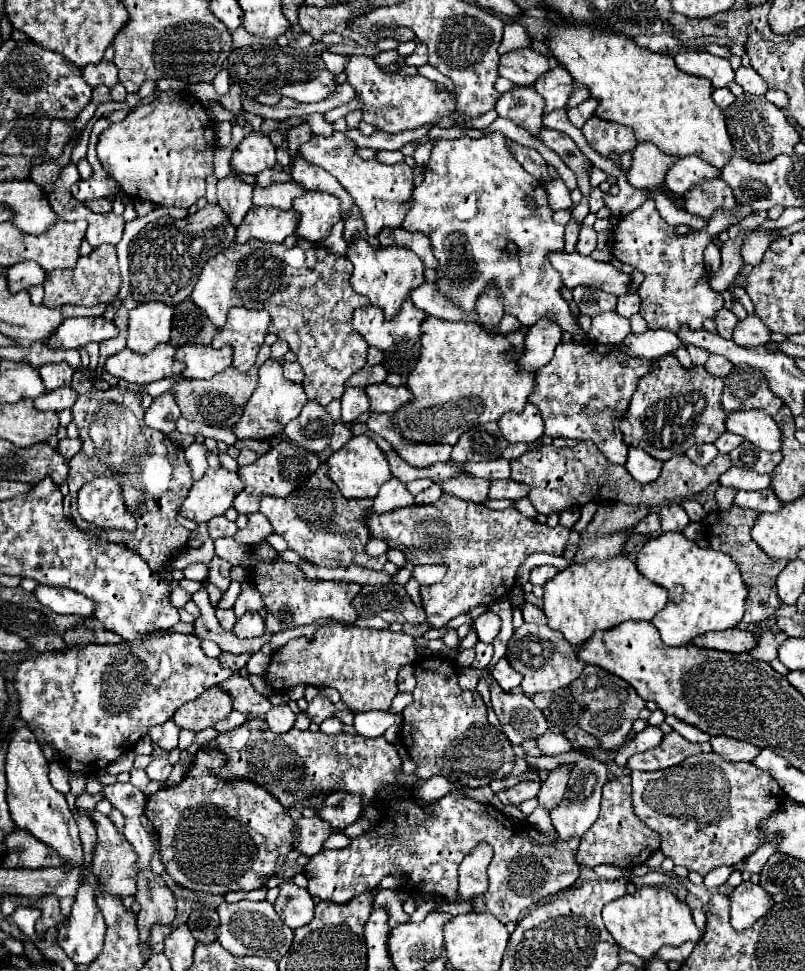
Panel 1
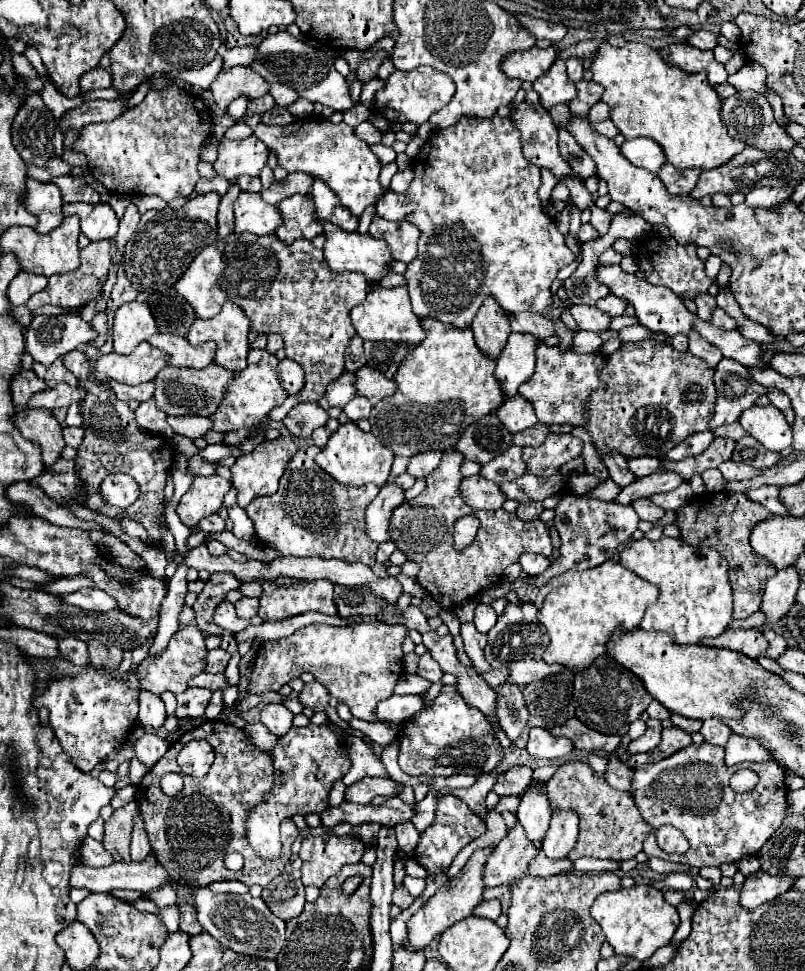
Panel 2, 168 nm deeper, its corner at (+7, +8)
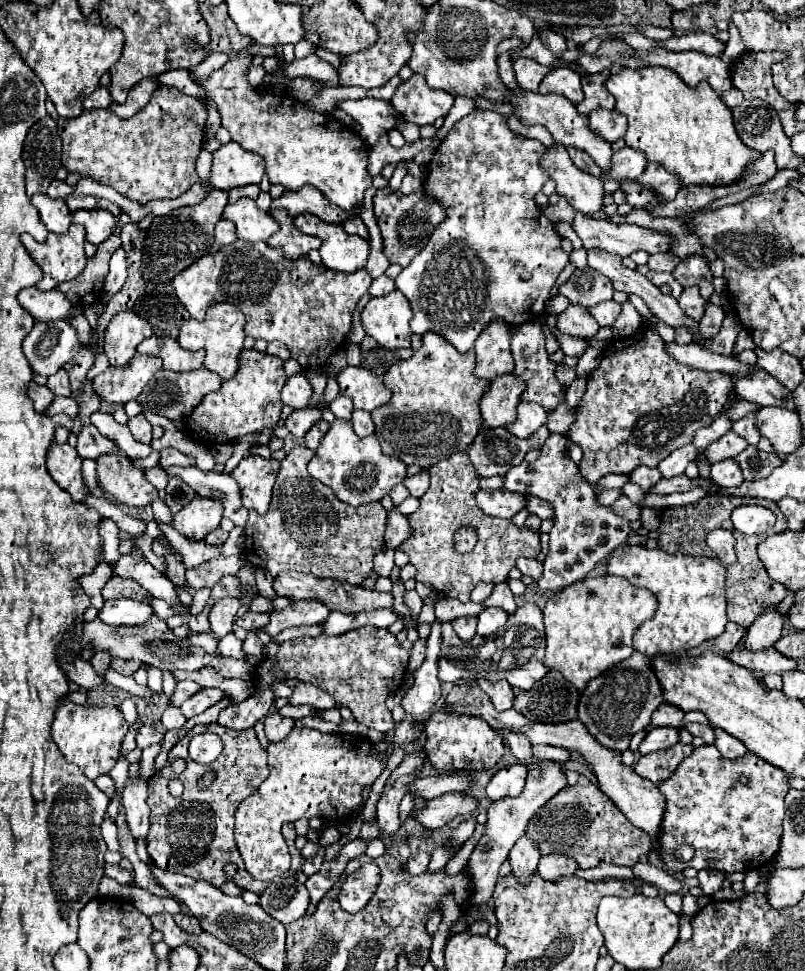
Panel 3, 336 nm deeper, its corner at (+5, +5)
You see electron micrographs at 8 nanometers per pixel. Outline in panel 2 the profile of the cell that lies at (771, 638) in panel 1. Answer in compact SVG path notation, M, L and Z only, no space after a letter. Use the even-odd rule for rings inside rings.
M770 628L762 630L762 634L764 634L764 638L768 640L768 648L766 648L764 656L768 656L768 658L778 658L778 656L786 650L786 640L784 640L784 636L778 634L778 632L774 632L774 630L770 630Z

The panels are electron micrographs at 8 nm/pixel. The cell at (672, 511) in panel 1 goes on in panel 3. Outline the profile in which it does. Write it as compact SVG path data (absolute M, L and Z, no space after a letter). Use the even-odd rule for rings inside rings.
M620 495L620 497L610 505L610 509L612 509L618 517L622 517L622 519L628 519L628 521L640 519L640 507L634 505L626 495Z

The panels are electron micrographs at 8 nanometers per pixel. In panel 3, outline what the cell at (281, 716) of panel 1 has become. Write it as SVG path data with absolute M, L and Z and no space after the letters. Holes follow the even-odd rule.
M270 713L266 719L264 719L264 731L266 731L266 737L270 743L278 743L282 741L294 727L294 719L290 717L282 717L278 713Z

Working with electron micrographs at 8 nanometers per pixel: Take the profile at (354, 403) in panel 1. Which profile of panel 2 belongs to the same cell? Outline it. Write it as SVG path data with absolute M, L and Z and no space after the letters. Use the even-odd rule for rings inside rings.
M354 396L346 406L344 406L344 414L354 422L358 418L368 418L372 410L372 404L368 402L368 398L364 396Z

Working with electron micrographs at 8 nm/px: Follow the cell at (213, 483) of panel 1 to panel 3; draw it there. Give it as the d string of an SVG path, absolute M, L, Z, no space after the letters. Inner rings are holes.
M194 497L182 511L174 515L174 529L186 539L202 541L222 521L222 503L206 501L206 497Z

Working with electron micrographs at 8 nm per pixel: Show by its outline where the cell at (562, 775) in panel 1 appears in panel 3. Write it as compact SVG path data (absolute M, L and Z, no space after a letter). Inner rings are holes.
M522 837L512 847L508 861L510 861L512 875L516 877L516 881L520 885L526 885L538 867L540 853L538 853L538 849L534 849L534 843L528 837Z

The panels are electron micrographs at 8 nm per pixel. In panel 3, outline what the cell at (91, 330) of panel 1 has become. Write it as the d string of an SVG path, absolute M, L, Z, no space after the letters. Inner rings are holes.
M38 321L24 339L24 355L36 375L50 377L80 349L76 329L66 321Z

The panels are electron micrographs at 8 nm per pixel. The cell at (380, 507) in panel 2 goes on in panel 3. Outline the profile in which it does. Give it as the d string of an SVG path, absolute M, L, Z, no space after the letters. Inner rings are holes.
M392 509L392 511L388 513L388 521L386 521L386 535L384 535L386 547L398 549L408 537L410 537L408 519L406 519L404 515L400 515L398 511Z

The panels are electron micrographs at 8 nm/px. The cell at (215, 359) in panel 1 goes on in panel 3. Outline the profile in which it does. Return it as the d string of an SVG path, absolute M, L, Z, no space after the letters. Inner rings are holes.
M156 335L142 341L136 347L136 353L160 357L164 363L164 369L172 369L172 371L200 369L204 361L204 351L186 351L186 349L180 349L180 345L174 339L156 337Z

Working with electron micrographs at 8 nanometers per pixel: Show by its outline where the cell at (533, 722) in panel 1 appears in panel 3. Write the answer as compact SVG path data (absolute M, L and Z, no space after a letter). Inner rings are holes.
M456 617L450 623L462 641L470 641L476 635L476 617Z

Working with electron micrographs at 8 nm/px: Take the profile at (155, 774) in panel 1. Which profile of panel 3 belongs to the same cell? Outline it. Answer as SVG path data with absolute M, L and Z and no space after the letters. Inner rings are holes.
M142 725L142 727L138 729L138 733L136 733L136 743L138 743L140 749L144 749L144 747L148 747L148 745L152 745L152 743L160 743L162 737L164 737L164 735L158 733L154 727Z

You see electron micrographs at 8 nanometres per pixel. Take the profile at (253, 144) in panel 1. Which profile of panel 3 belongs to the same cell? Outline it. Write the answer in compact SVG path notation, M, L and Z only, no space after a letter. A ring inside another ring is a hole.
M234 141L222 145L212 153L210 183L216 189L230 191L242 185L260 183L264 175L264 161L256 153L246 153Z

